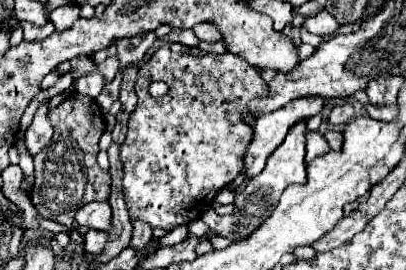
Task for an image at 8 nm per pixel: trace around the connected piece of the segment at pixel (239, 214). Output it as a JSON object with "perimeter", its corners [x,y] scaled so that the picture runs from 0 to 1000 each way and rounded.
{"perimeter":[[[756,441],[732,448],[712,478],[702,522],[658,589],[653,626],[633,656],[618,656],[603,678],[603,700],[579,730],[579,789],[574,796],[549,796],[544,804],[525,774],[510,774],[495,796],[495,811],[515,833],[515,848],[534,856],[549,878],[564,878],[569,893],[589,893],[589,885],[608,878],[623,848],[633,848],[672,789],[692,715],[717,678],[751,678],[751,656],[756,656],[756,611],[751,611],[751,537],[756,537],[756,522],[751,522],[751,485],[756,485]]]}

